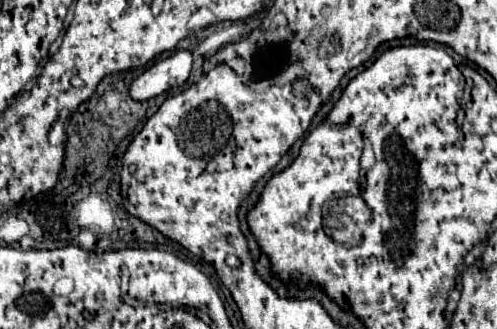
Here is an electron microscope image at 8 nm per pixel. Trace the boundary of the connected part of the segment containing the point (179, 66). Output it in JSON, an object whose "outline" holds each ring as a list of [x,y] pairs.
{"outline":[[[176,51],[166,59],[156,61],[130,85],[130,97],[134,101],[148,101],[168,89],[186,83],[192,69],[192,53]]]}

